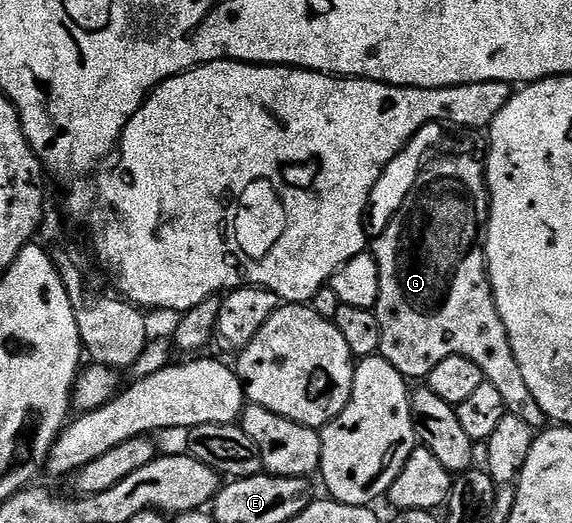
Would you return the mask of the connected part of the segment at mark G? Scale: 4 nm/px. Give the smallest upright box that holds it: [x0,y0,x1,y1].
[372,157,548,431]

